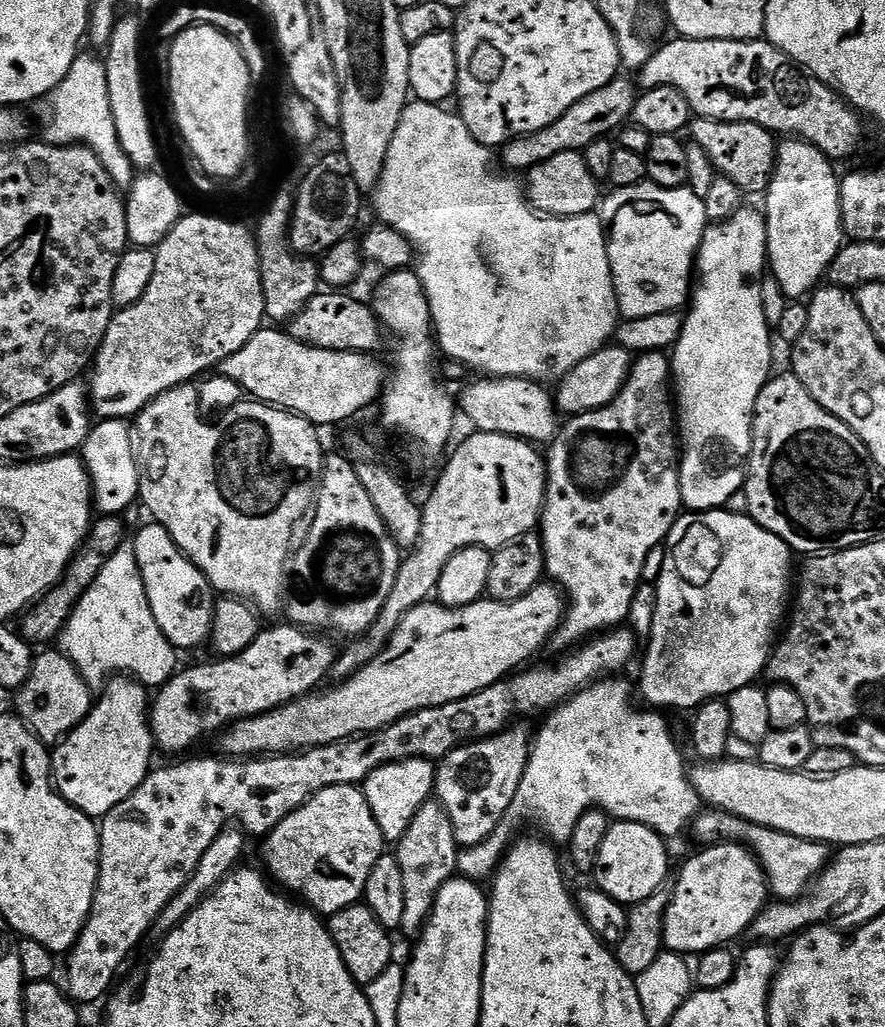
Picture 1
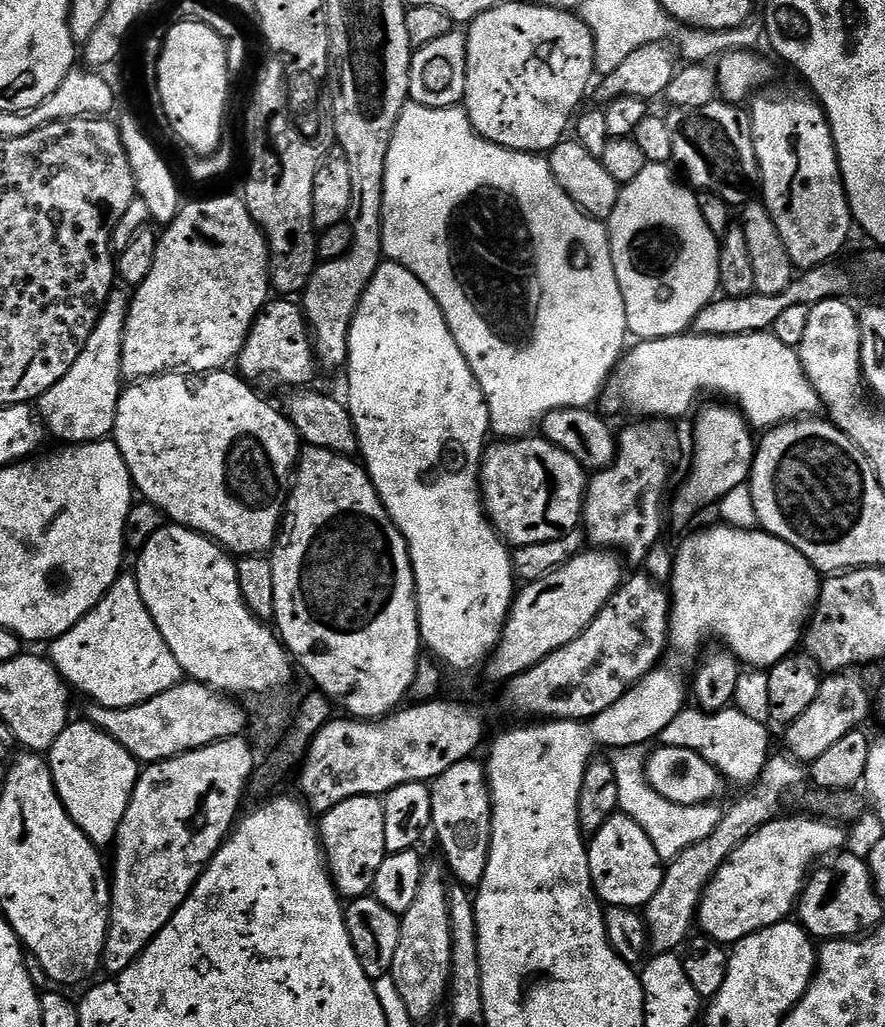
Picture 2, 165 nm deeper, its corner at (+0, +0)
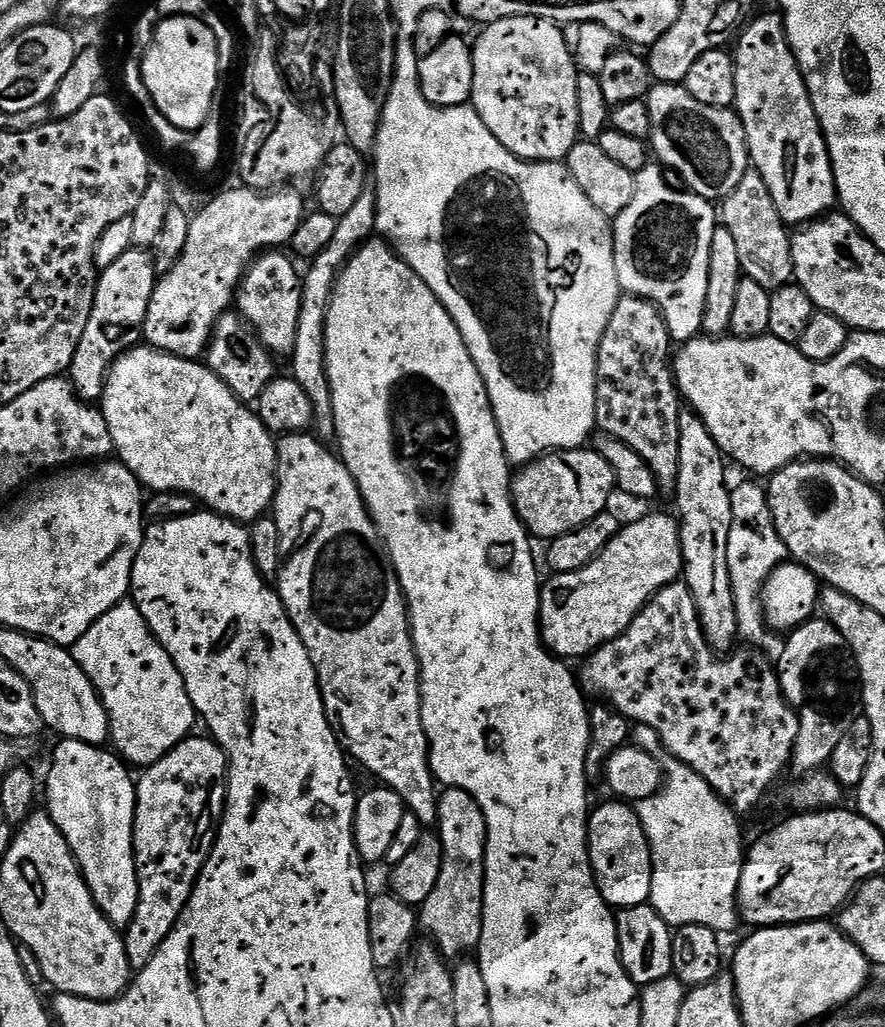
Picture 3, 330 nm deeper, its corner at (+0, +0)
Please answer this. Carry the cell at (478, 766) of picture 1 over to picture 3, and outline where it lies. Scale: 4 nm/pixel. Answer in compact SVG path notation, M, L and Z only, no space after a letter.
M445 787L439 793L436 806L438 821L438 839L444 851L444 861L438 874L438 882L434 882L434 890L424 899L418 908L418 924L421 929L429 932L431 943L440 949L445 958L460 958L465 955L467 948L475 949L480 943L482 934L482 910L484 909L484 847L488 841L486 818L474 802L470 794L461 788Z

